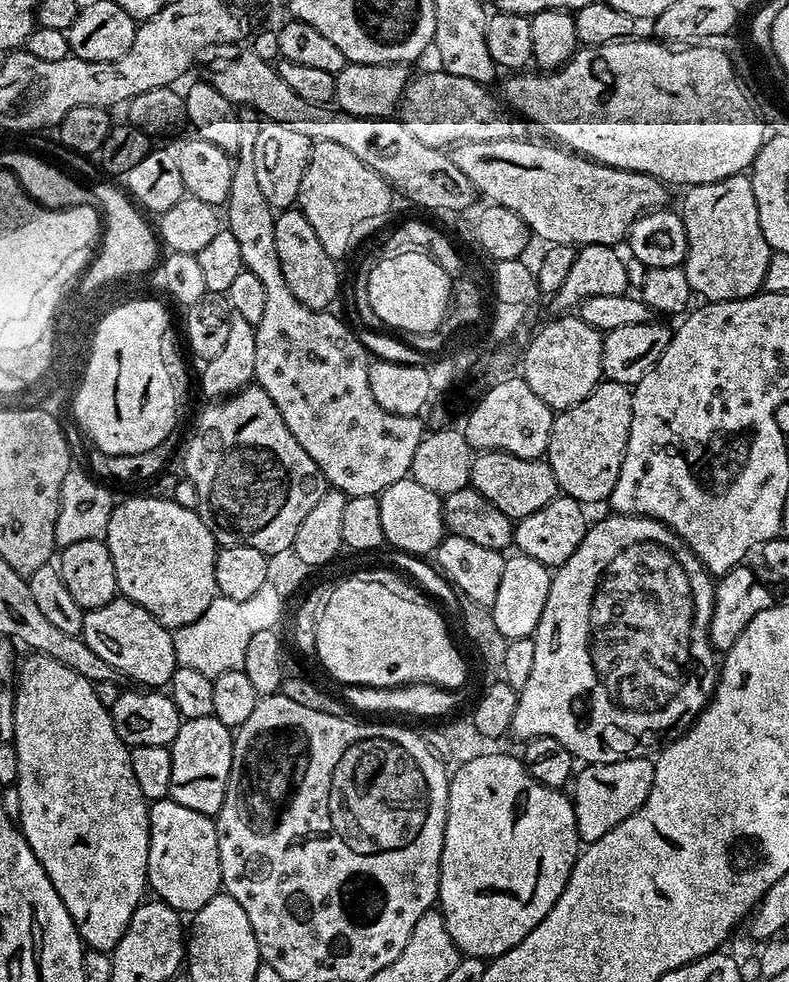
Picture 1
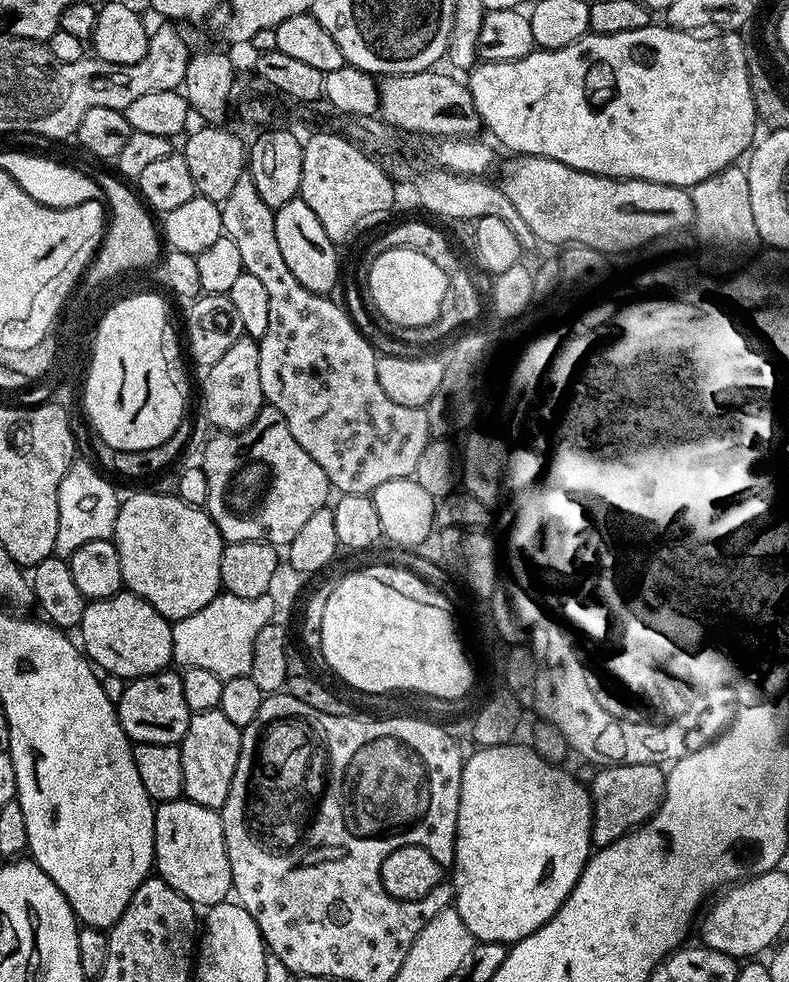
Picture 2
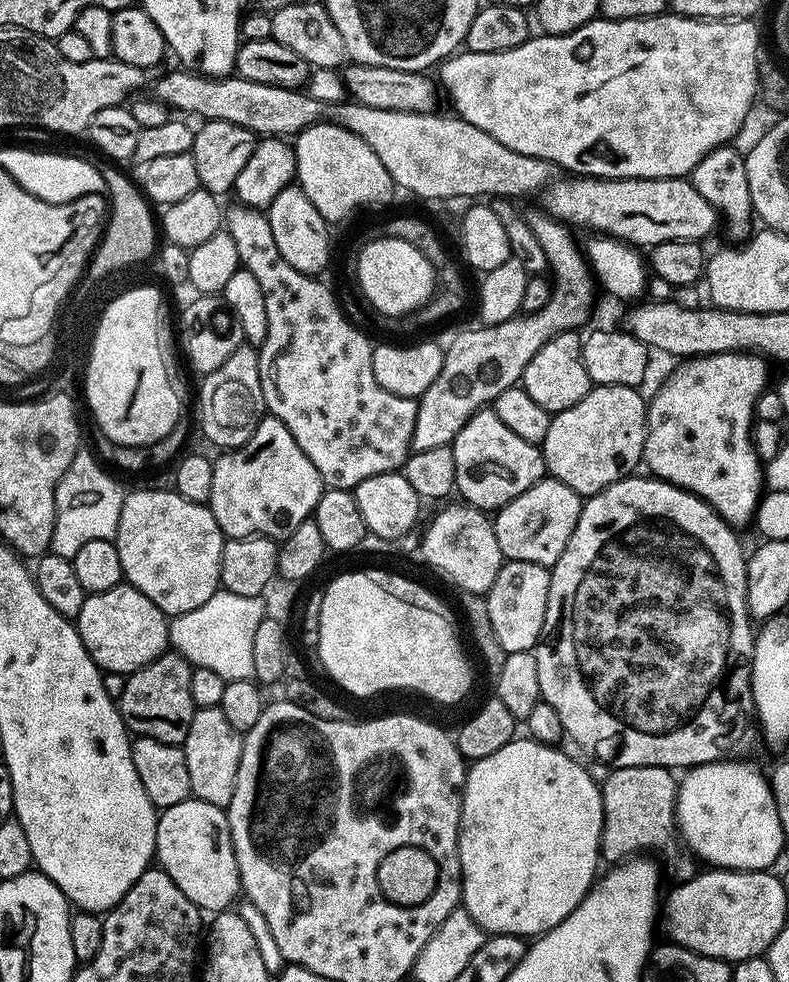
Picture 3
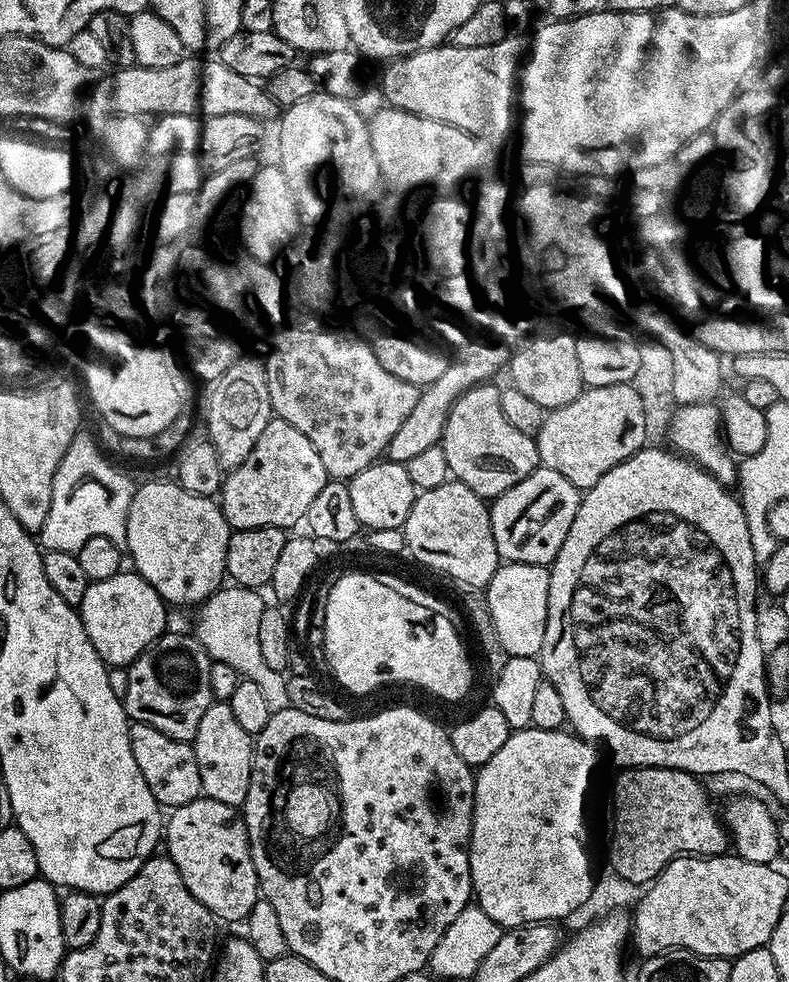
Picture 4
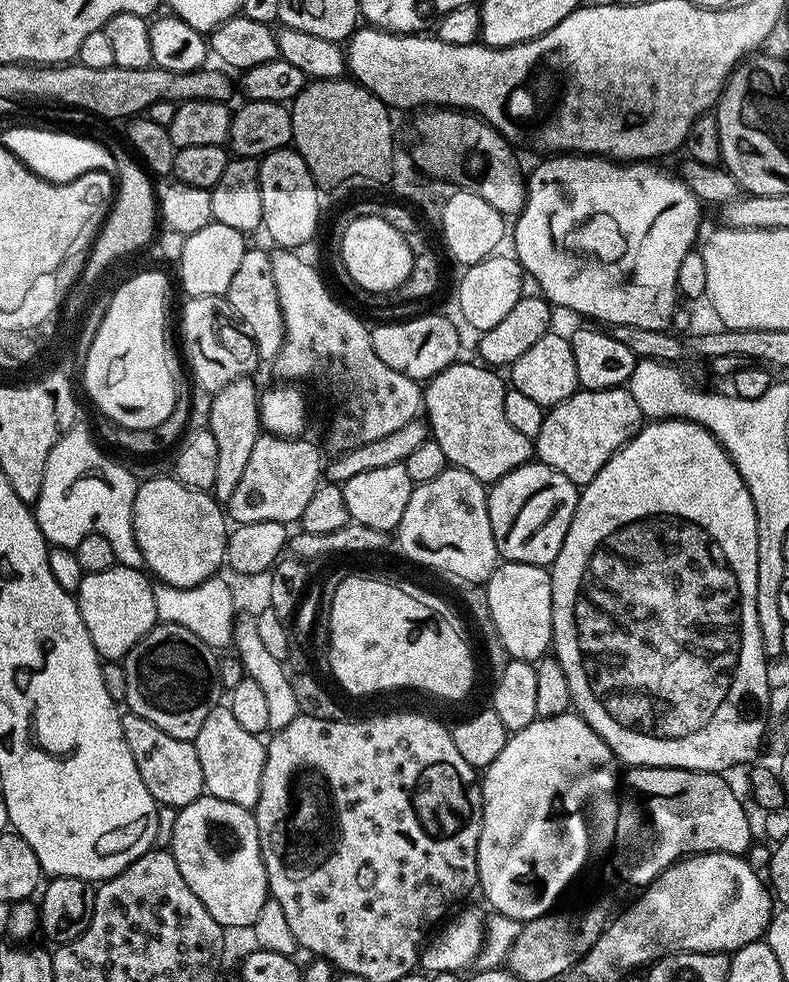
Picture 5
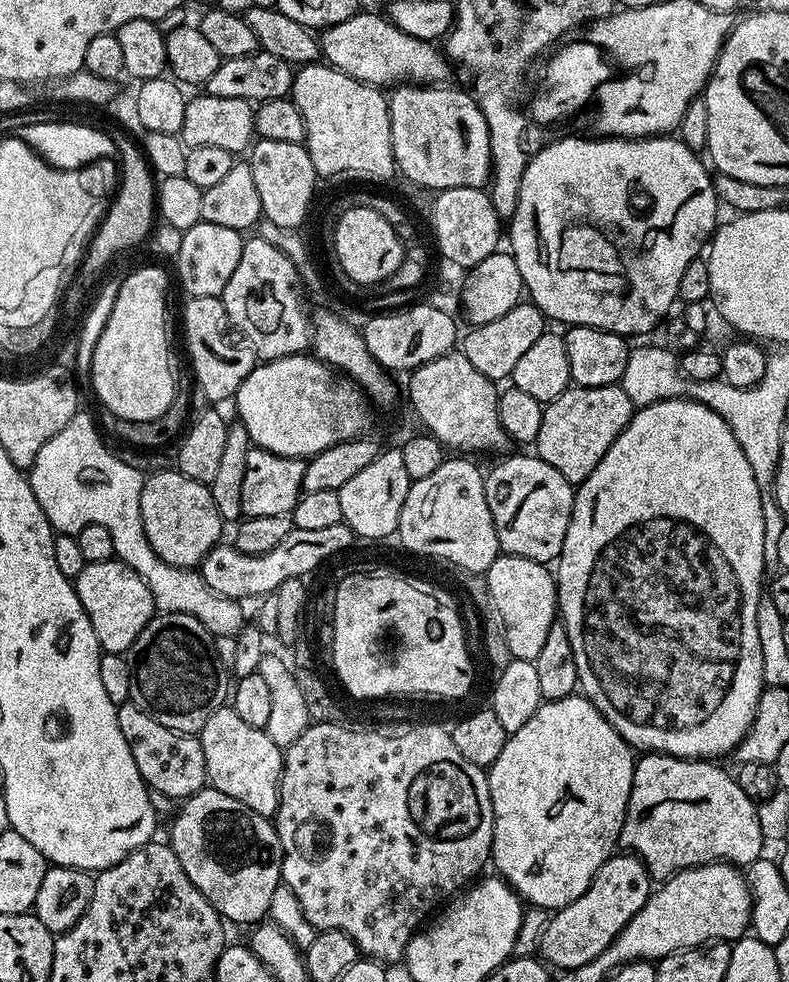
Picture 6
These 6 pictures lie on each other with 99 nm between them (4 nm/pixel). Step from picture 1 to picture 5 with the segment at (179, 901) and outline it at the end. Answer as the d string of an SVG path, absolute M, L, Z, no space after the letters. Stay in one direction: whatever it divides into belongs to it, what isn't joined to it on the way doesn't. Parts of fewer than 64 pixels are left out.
M205 794L190 802L190 806L179 809L175 816L170 851L174 862L178 862L178 870L182 870L182 878L186 878L186 886L190 886L194 894L198 894L198 902L202 902L202 906L210 910L210 918L214 918L214 922L221 924L224 929L251 929L258 913L262 911L262 906L270 898L255 815L234 802Z

